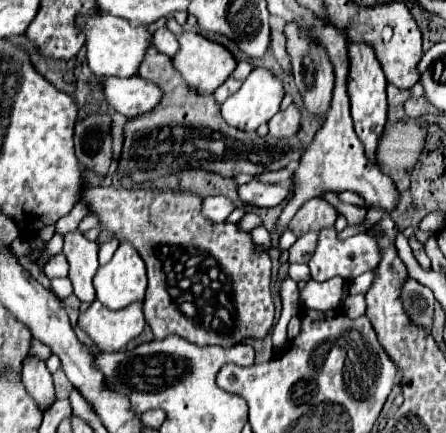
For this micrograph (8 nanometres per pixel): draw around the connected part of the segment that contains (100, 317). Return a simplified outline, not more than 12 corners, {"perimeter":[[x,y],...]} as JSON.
{"perimeter":[[98,299],[80,327],[102,351],[120,351],[146,321],[142,303],[110,311]]}

